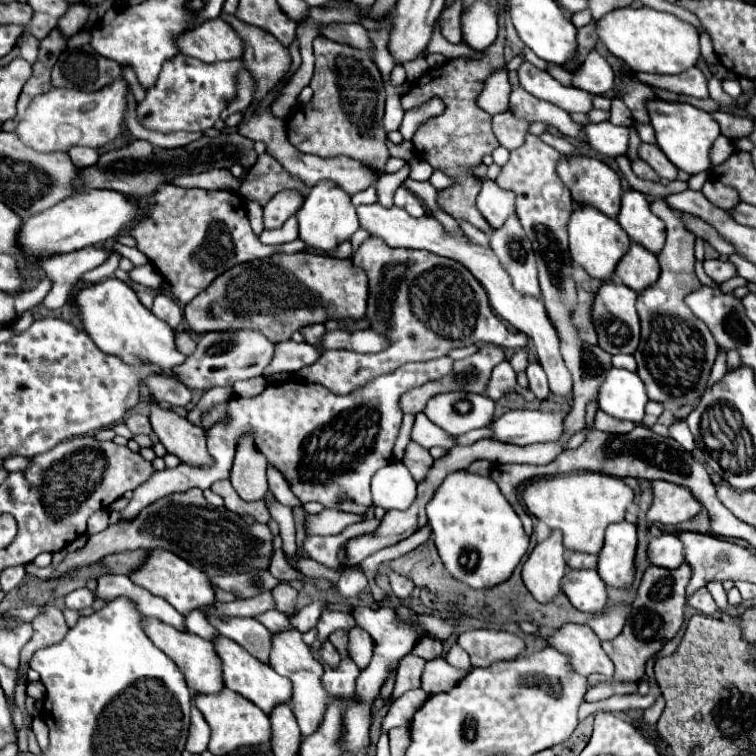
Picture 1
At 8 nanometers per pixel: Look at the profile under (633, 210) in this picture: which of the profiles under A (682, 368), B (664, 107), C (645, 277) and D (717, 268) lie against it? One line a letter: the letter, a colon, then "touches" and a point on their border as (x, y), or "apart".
A: touches (662, 221)
B: apart
C: touches (644, 247)
D: apart

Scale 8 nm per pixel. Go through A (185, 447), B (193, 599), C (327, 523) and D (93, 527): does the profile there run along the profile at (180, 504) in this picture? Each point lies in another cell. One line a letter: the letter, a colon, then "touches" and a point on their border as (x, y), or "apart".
A: apart
B: touches (183, 559)
C: apart
D: touches (99, 531)

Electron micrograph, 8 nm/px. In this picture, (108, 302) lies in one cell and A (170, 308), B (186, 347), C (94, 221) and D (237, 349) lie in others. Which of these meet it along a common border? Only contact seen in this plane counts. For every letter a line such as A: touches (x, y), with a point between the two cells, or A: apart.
A: touches (162, 321)
B: touches (176, 346)
C: apart
D: touches (178, 364)

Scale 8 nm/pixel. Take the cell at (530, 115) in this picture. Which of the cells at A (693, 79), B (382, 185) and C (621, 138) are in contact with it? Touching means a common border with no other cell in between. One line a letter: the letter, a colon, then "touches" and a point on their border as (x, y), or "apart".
A: apart
B: apart
C: touches (585, 134)

